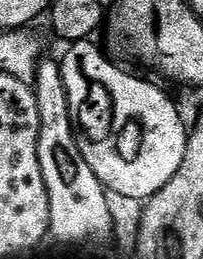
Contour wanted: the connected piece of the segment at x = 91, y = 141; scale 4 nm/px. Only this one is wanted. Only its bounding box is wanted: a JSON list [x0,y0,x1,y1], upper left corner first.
[60,40,187,200]

